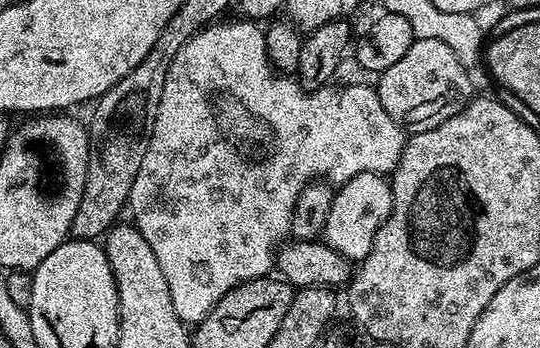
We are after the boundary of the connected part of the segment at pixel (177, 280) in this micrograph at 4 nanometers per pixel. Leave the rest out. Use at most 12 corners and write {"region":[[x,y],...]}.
{"region":[[254,20],[175,53],[127,204],[202,323],[303,188],[388,176],[376,86],[306,89]]}

